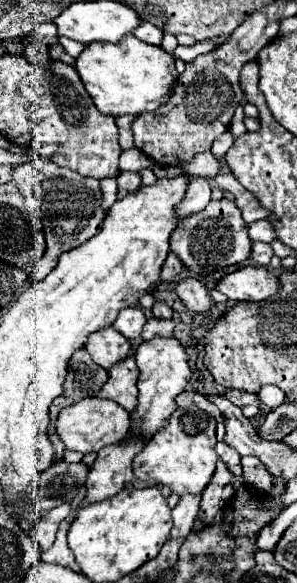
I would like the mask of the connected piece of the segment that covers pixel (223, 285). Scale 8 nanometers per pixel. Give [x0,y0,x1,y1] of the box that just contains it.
[216,266,278,302]

